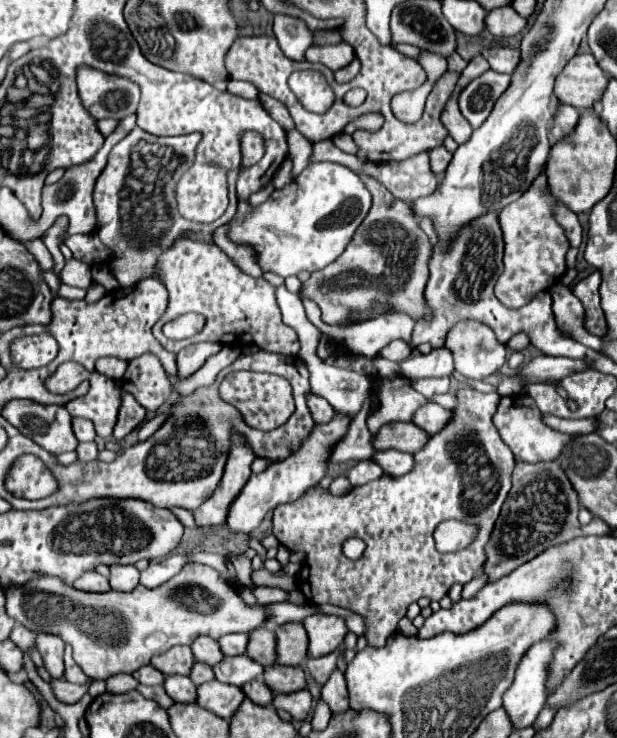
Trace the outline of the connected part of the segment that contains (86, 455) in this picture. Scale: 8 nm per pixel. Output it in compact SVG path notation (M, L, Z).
M82 442L82 444L76 448L76 452L78 452L78 460L90 462L90 460L96 460L96 456L98 456L98 446L96 446L96 442Z

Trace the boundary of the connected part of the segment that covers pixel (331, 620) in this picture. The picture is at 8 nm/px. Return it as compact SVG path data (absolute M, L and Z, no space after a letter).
M314 614L308 616L302 624L308 632L308 658L320 658L334 652L340 648L344 634L348 632L346 622L338 616Z

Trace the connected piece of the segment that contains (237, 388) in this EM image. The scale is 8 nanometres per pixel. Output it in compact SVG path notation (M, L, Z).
M230 372L222 384L220 384L220 396L236 406L244 418L244 422L248 422L248 426L270 432L276 426L282 426L294 410L294 402L292 402L292 386L288 386L286 378L274 376L274 374L258 374L258 372Z

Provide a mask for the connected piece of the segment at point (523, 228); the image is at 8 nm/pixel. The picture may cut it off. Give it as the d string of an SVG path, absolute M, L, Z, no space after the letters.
M544 172L532 182L530 190L498 214L504 232L504 272L496 282L494 294L506 308L526 306L538 292L554 286L566 272L566 250L570 248L564 230L552 216L552 196L546 192Z

